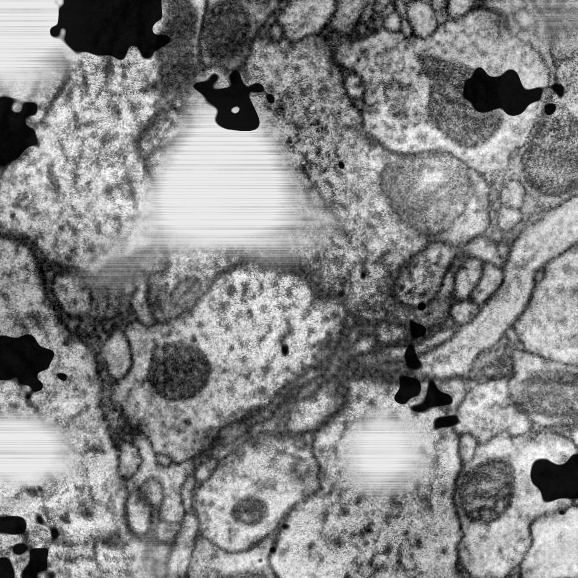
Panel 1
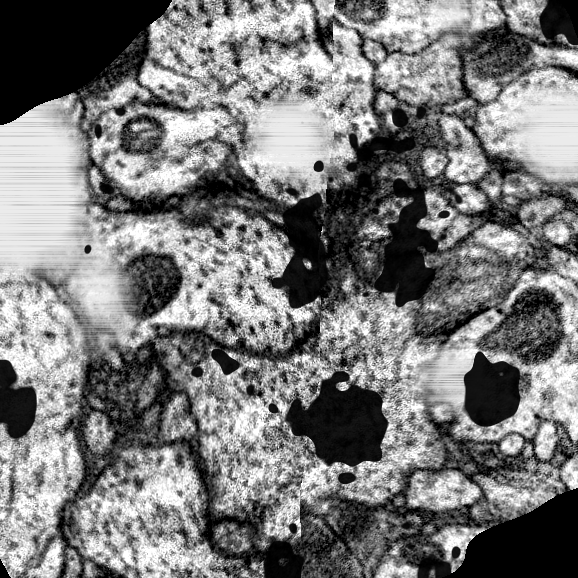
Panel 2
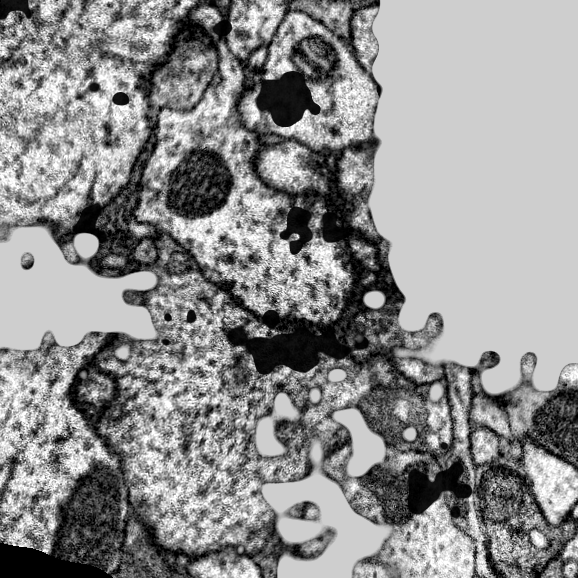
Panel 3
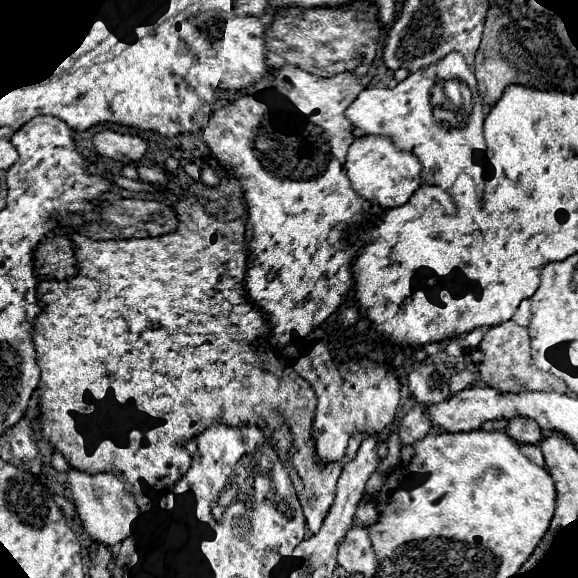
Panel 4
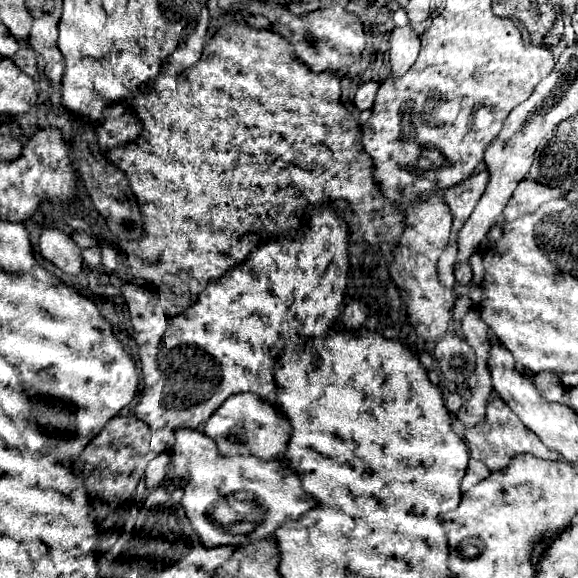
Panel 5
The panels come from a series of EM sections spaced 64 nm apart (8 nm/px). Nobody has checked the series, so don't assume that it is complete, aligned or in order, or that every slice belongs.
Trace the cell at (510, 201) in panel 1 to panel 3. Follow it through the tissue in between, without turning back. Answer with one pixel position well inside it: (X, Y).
(484, 446)

